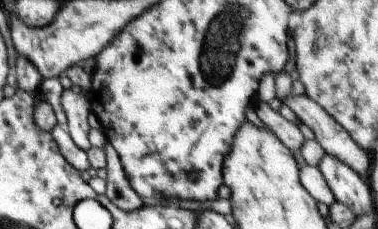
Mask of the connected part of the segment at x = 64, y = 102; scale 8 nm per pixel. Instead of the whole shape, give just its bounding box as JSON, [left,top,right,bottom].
[60,90,90,151]

